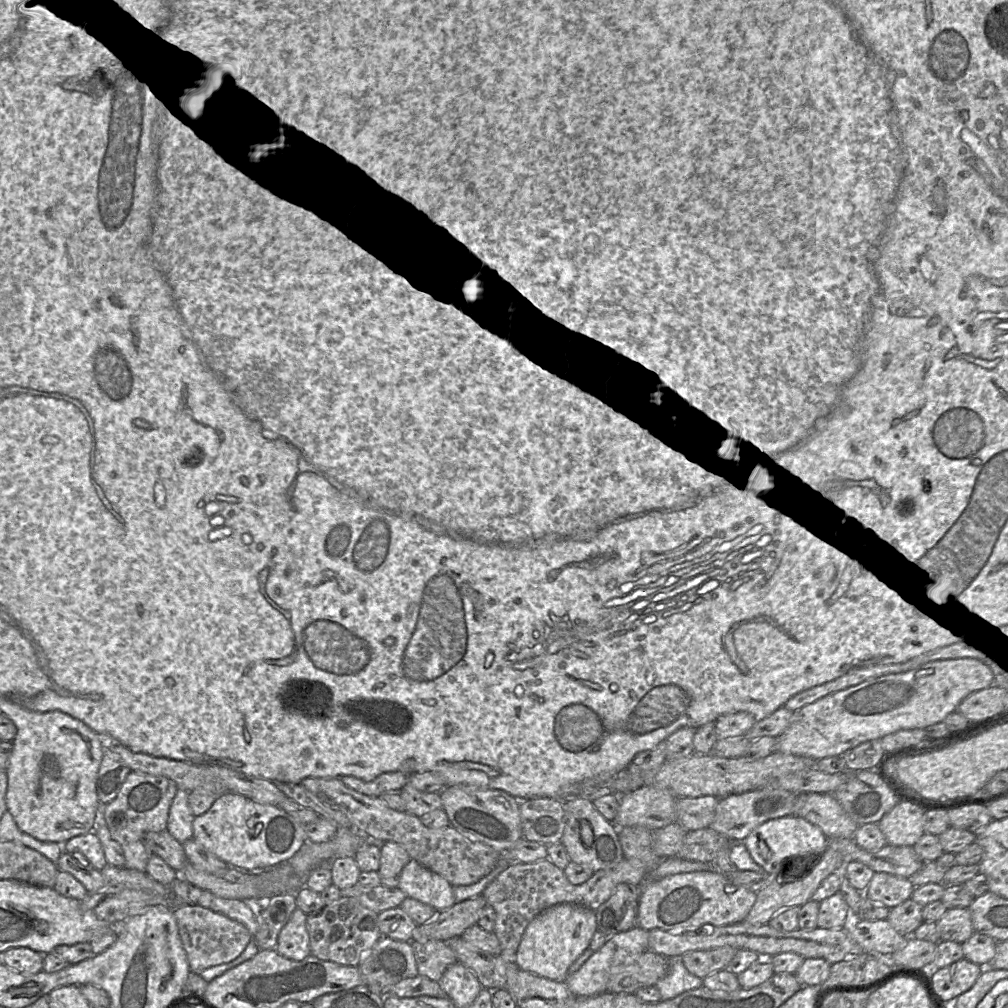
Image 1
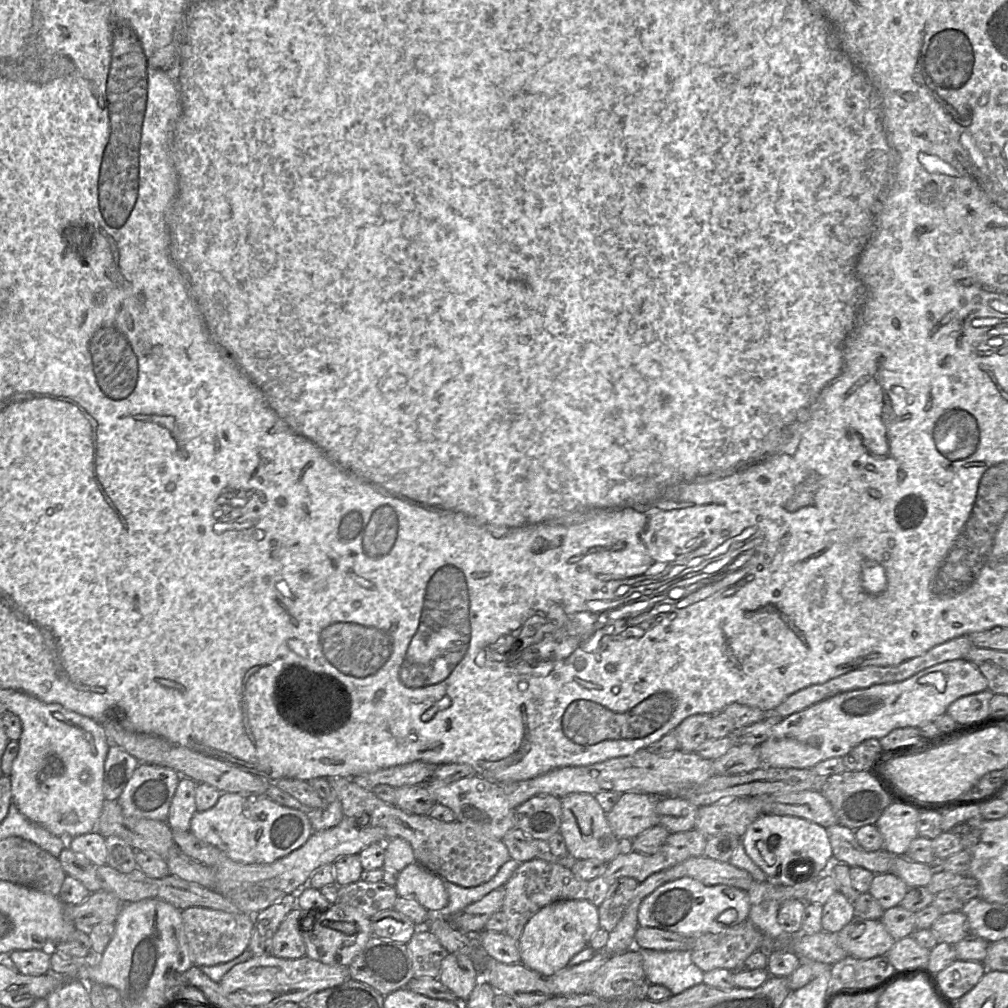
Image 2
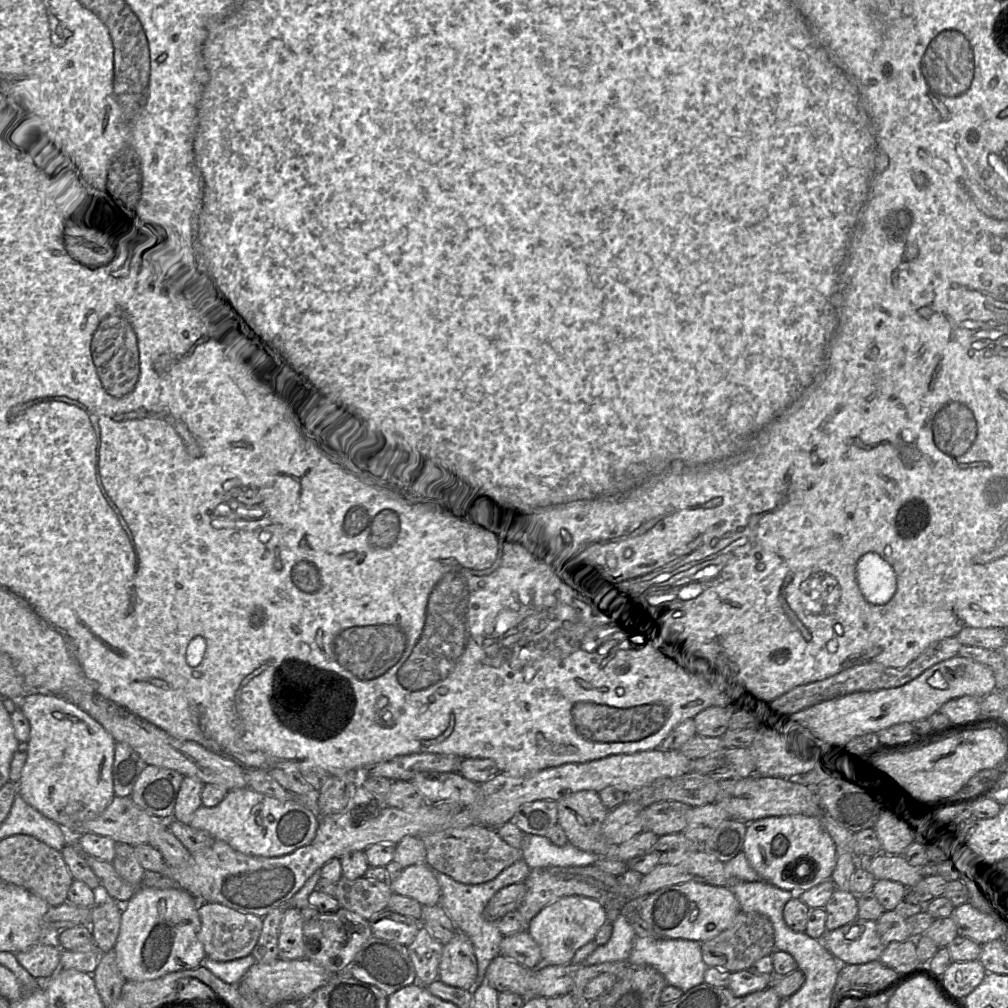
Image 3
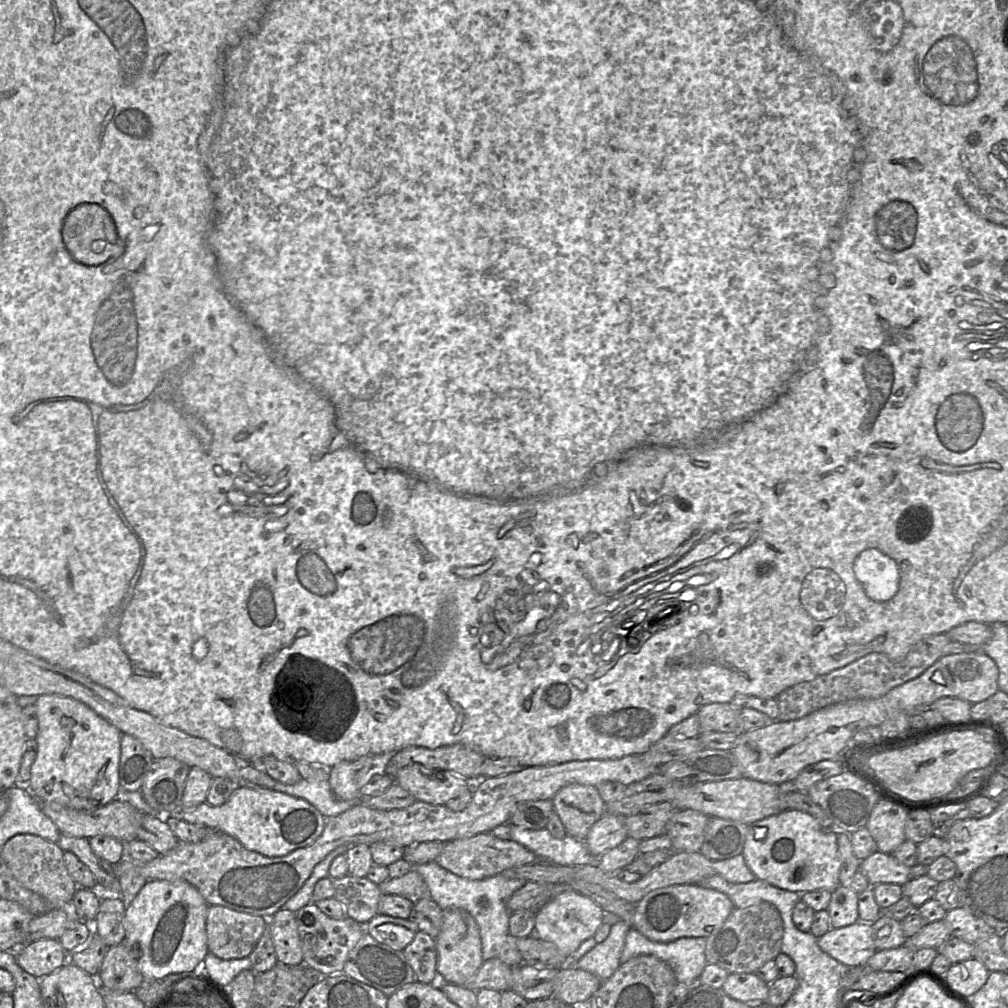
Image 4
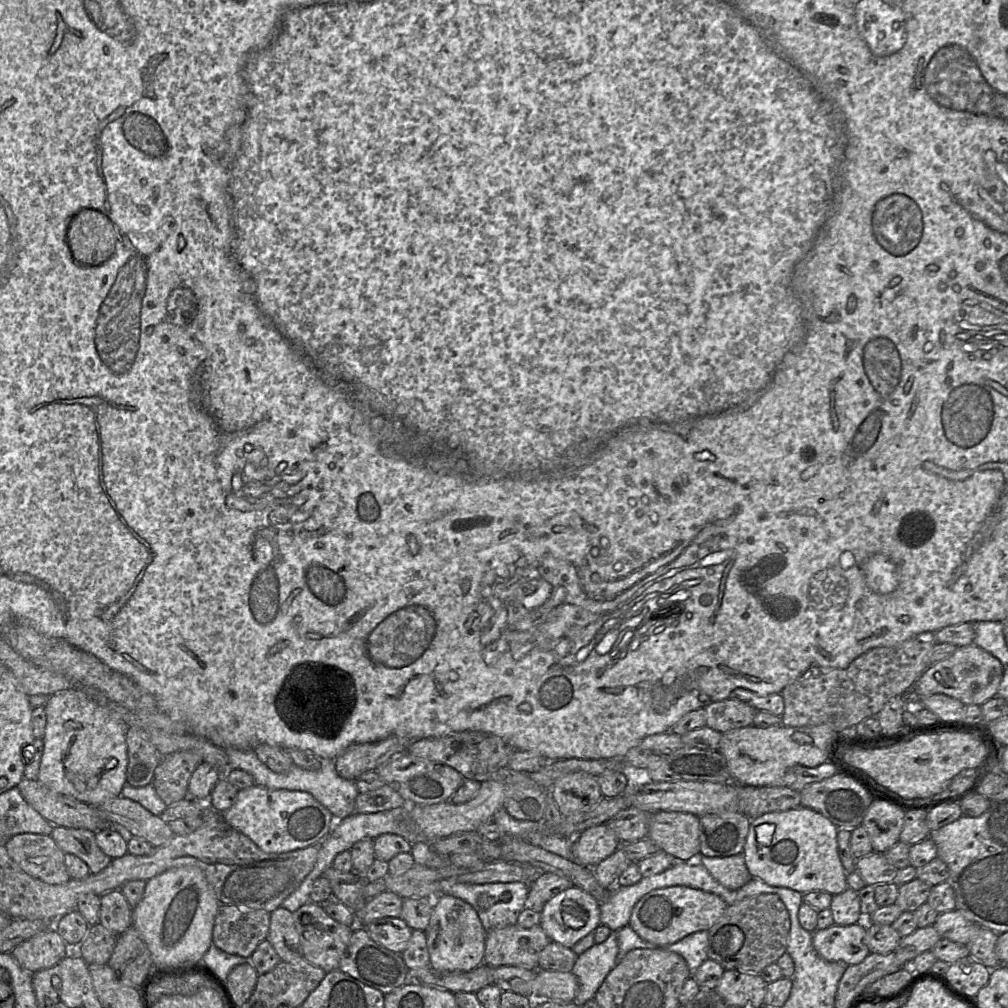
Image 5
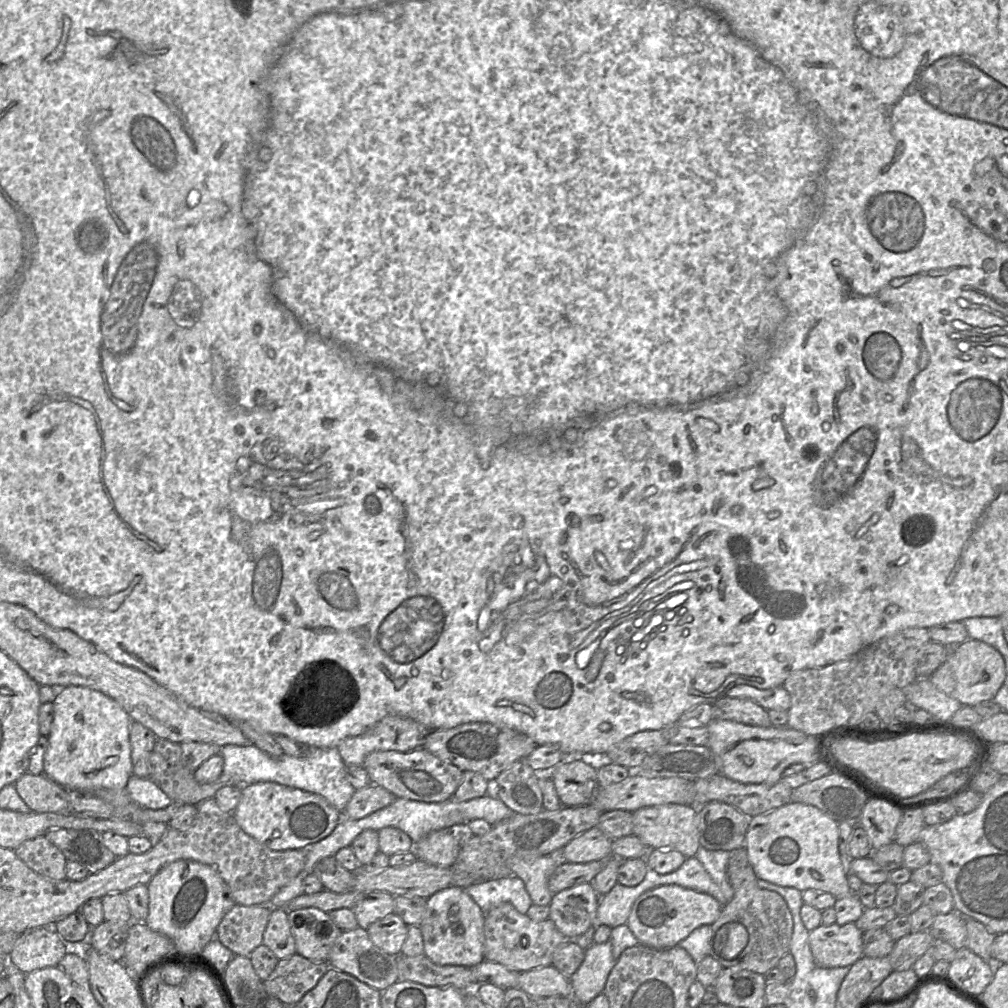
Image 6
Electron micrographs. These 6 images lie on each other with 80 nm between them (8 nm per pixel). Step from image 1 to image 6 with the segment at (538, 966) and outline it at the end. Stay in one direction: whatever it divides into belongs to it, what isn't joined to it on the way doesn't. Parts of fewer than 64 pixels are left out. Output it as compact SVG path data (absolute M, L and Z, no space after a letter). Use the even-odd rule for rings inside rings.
M581 884L553 895L549 919L569 938L576 938L596 923L600 896L592 884Z

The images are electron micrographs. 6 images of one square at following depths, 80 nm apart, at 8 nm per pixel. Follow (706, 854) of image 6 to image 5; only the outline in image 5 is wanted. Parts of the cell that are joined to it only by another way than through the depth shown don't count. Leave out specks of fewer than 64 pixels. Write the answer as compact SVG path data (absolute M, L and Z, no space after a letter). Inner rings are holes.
M743 853L727 857L707 857L699 855L696 859L724 887L737 890L753 877L750 874Z

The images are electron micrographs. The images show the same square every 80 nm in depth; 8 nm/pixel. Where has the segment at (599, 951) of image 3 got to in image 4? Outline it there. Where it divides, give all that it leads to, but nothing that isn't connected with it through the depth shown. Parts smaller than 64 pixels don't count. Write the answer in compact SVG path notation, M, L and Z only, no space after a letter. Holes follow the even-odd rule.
M610 912L604 913L603 922L611 925L607 938L596 944L594 948L572 965L605 982L621 965L620 957L630 926L621 920L618 915Z

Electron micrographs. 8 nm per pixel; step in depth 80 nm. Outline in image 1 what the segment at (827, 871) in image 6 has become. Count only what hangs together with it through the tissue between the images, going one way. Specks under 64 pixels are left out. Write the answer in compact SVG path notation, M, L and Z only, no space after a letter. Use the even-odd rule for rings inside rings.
M791 815L764 822L742 842L753 860L771 879L787 879L787 871L791 864L801 862L808 865L812 863L812 866L815 866L826 850L828 841L829 839L819 827L800 816Z

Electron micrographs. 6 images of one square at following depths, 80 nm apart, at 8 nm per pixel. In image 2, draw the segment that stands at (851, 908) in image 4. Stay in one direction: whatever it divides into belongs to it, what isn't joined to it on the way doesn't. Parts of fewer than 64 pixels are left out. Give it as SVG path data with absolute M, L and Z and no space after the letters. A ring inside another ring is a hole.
M836 891L823 905L822 930L838 933L855 918L855 906L840 891Z

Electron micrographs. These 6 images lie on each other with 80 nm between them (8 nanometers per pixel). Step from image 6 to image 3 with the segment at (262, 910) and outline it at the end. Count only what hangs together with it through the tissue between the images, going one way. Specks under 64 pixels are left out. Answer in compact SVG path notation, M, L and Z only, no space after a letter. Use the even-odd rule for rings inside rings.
M199 903L201 928L198 938L207 958L215 961L231 961L250 955L262 929L262 918L242 913L218 903Z

